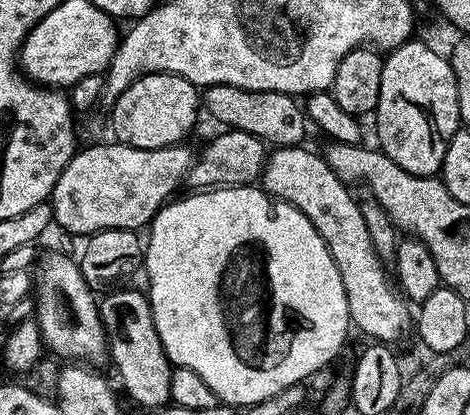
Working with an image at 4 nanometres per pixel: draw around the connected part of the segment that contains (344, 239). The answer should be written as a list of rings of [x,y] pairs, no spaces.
[[[306,146],[299,147],[275,147],[266,157],[266,166],[262,170],[260,184],[271,197],[276,200],[283,200],[285,204],[292,205],[324,238],[332,258],[336,262],[336,270],[340,270],[340,282],[344,282],[344,294],[348,298],[348,310],[350,311],[350,322],[355,329],[358,328],[369,339],[374,342],[394,342],[398,340],[406,331],[412,328],[412,312],[408,307],[401,291],[392,283],[387,269],[384,267],[382,259],[372,250],[372,238],[368,238],[368,226],[364,226],[364,214],[362,205],[356,199],[351,189],[344,183],[337,174],[328,166],[325,155],[309,152]]]

